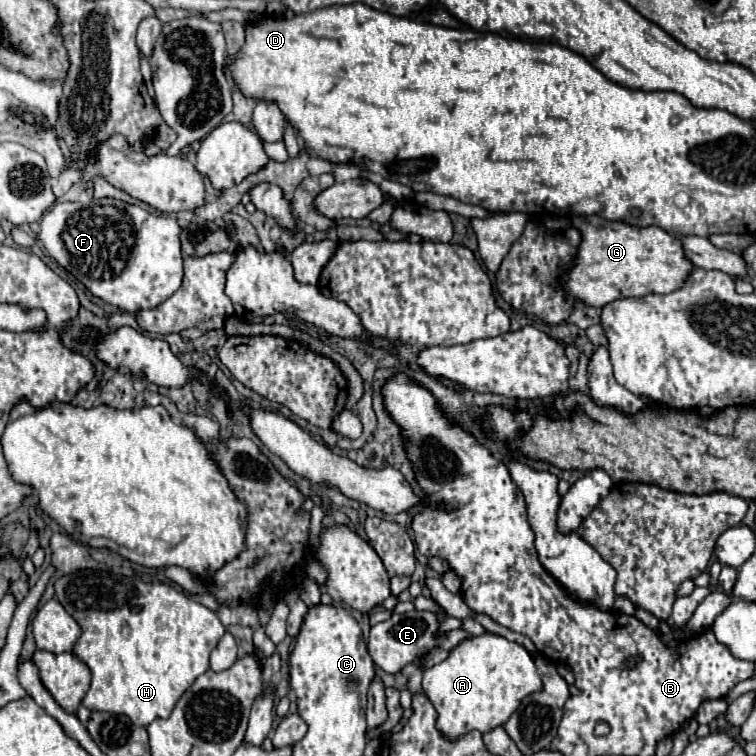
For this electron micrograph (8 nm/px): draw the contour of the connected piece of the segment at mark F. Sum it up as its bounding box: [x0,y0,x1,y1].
[38,199,182,315]

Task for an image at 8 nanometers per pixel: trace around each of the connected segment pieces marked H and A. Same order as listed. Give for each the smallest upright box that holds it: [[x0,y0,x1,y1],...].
[[56,569,224,727],[422,631,542,739]]

